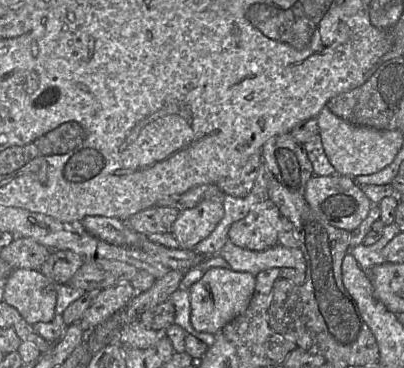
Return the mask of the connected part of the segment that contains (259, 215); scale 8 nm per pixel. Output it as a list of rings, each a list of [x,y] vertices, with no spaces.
[[[265,199],[254,205],[248,214],[241,220],[233,223],[229,228],[229,241],[238,247],[264,251],[278,244],[282,215],[276,204],[270,199]]]

